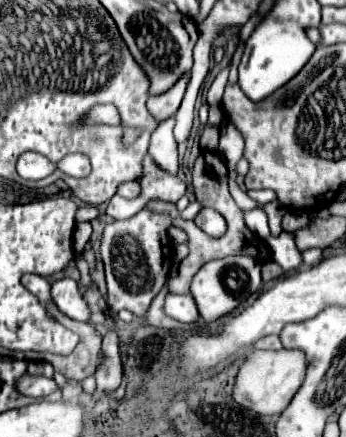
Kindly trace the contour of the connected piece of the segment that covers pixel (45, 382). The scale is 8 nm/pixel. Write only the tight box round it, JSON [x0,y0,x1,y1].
[18,373,58,399]

